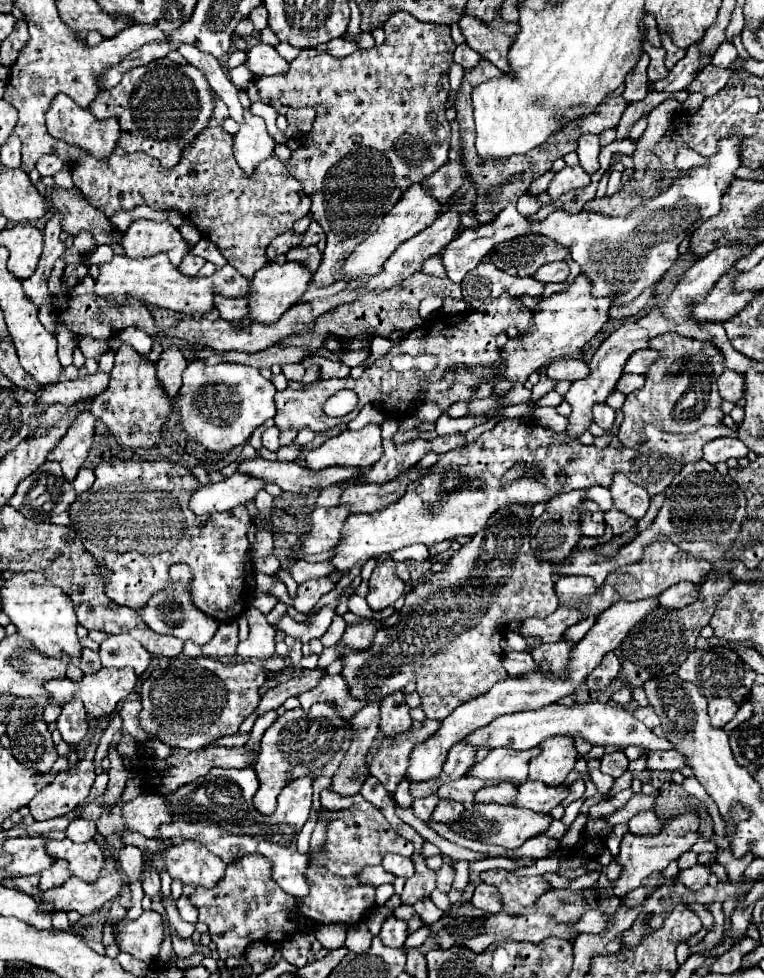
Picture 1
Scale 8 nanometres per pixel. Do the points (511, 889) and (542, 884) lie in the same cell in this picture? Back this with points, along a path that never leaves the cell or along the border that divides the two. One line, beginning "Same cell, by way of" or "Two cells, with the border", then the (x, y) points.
Same cell, by way of (523, 898)

